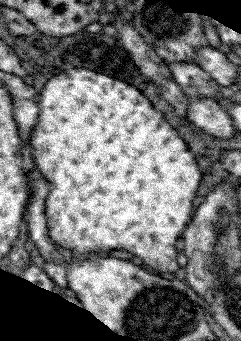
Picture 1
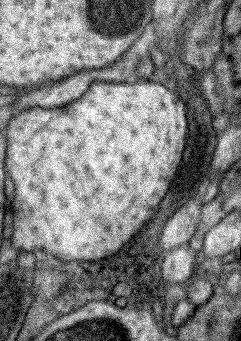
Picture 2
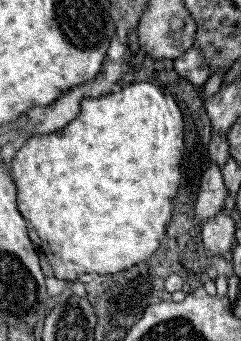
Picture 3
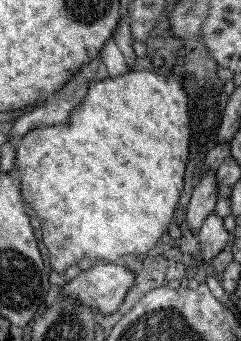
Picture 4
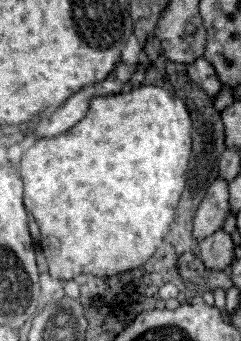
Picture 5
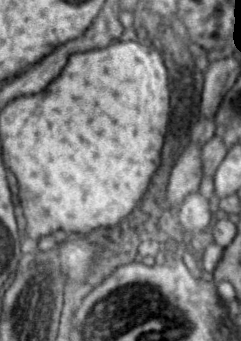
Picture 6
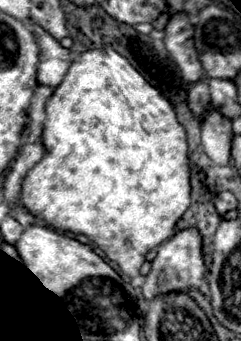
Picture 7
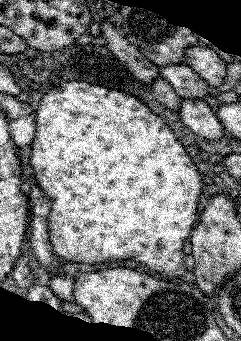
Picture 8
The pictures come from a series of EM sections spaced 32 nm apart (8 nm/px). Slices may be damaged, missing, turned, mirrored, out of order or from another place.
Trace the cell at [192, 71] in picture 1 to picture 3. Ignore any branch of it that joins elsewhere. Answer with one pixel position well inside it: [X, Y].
[234, 172]

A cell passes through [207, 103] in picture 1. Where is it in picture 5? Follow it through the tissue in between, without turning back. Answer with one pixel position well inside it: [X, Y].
[212, 213]

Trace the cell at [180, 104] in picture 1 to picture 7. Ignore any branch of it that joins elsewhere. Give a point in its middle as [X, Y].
[199, 98]

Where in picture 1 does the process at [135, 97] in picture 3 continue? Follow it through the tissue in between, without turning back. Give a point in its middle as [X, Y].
[119, 177]

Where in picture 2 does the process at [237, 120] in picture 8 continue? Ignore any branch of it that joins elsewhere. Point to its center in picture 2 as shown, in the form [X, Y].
[179, 263]

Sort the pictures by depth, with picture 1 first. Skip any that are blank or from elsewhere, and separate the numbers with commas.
1, 8, 7, 4, 6, 2, 5, 3

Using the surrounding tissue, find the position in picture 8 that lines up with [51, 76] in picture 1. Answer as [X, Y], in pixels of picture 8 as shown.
[46, 91]

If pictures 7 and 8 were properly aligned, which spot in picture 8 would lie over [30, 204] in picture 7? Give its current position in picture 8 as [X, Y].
[64, 253]

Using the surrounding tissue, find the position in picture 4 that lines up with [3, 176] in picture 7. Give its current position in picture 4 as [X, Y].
[18, 113]

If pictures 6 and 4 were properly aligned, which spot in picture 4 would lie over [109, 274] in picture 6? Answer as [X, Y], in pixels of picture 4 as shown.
[138, 301]

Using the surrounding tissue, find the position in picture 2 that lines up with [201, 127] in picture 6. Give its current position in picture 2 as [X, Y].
[204, 188]

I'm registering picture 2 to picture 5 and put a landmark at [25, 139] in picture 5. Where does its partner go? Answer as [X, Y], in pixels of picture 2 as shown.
[20, 101]

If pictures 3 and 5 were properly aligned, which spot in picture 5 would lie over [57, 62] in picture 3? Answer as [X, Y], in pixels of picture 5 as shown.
[70, 62]

